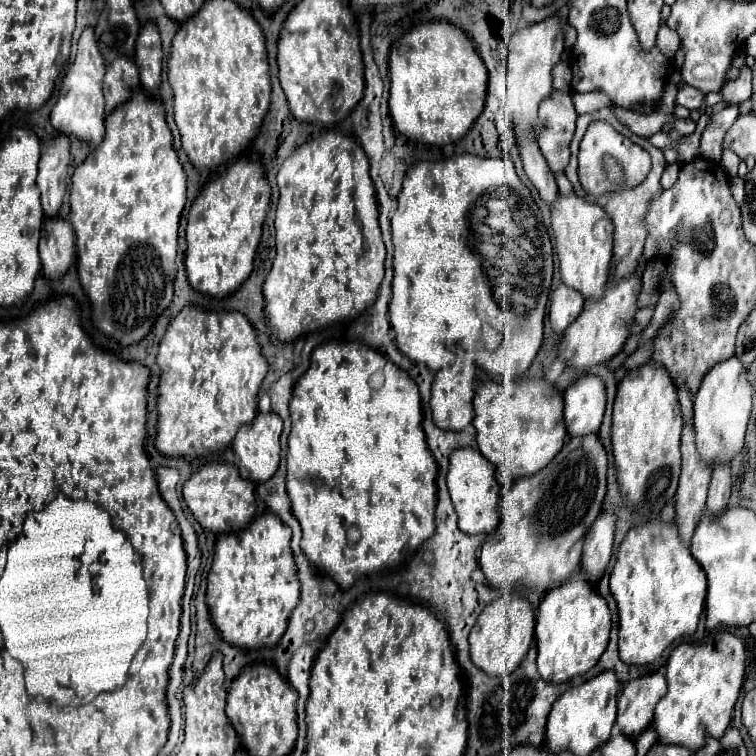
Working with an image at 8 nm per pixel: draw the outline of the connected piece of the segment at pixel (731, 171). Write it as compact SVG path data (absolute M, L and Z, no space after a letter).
M724 150L724 152L722 152L722 160L720 160L720 164L722 164L724 172L726 172L730 178L736 176L736 172L738 172L738 164L740 164L738 154L734 154L734 152L730 152L730 150Z

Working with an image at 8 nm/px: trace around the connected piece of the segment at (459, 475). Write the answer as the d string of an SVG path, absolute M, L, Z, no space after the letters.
M474 448L454 450L450 458L448 488L458 514L458 526L466 534L492 534L498 528L498 492L500 484L494 476L494 466Z

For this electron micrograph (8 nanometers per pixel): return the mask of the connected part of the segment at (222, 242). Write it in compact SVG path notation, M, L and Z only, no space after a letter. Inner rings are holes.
M240 158L204 186L190 208L186 228L186 274L190 286L212 298L226 298L250 276L270 204L270 186L260 162Z

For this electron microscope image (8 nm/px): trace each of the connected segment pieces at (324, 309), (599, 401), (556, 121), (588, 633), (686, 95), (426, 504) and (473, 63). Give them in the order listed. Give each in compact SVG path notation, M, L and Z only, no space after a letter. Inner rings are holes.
M328 132L326 136L320 136L320 138L304 142L282 164L282 168L278 170L276 180L278 180L278 188L280 188L280 198L278 198L278 208L276 208L276 222L274 222L274 226L276 226L276 258L274 258L272 270L268 272L268 276L264 280L262 294L264 294L264 300L266 300L266 304L264 304L264 322L268 326L268 336L270 336L272 344L280 346L280 344L294 342L298 336L302 336L306 332L322 330L332 322L356 320L368 306L372 306L376 302L376 298L378 298L378 290L380 290L380 284L382 284L386 248L384 248L384 240L382 240L380 226L378 226L378 204L376 204L374 184L372 184L372 178L368 174L368 158L366 158L362 146L358 146L352 138L340 136L340 134L336 136L334 132Z
M582 376L564 392L564 420L570 436L598 434L604 410L606 390L596 376Z
M556 92L540 104L542 128L538 134L538 146L548 160L554 174L564 174L570 160L570 140L574 136L576 110L572 104L572 92Z
M578 570L558 588L552 588L536 614L538 672L550 684L562 684L578 674L586 674L604 654L610 638L610 610L596 588Z
M682 86L676 94L676 104L686 106L688 110L702 108L702 100L704 100L704 94L700 90L694 90L692 86Z
M330 342L330 344L318 346L312 352L310 368L300 376L300 380L294 386L294 398L290 404L290 412L292 412L292 430L288 436L288 454L286 454L286 464L288 464L286 492L290 494L294 516L298 518L298 522L302 526L302 550L304 550L306 558L310 560L310 564L314 564L318 570L326 572L328 576L332 576L342 590L348 590L356 582L356 578L360 578L362 574L380 572L382 568L394 568L400 562L410 560L412 556L408 556L408 554L414 554L418 550L418 546L422 546L422 542L426 542L428 538L434 536L434 530L436 530L436 522L434 522L436 462L426 446L426 436L420 426L422 412L420 412L420 394L418 394L416 382L404 370L394 366L384 354L380 354L374 348L368 348L360 342ZM350 526L358 526L362 532L362 538L356 546L350 546L348 538L346 538L346 532Z
M424 22L394 42L390 50L390 116L396 130L412 142L452 144L482 114L488 70L474 42L450 22Z

